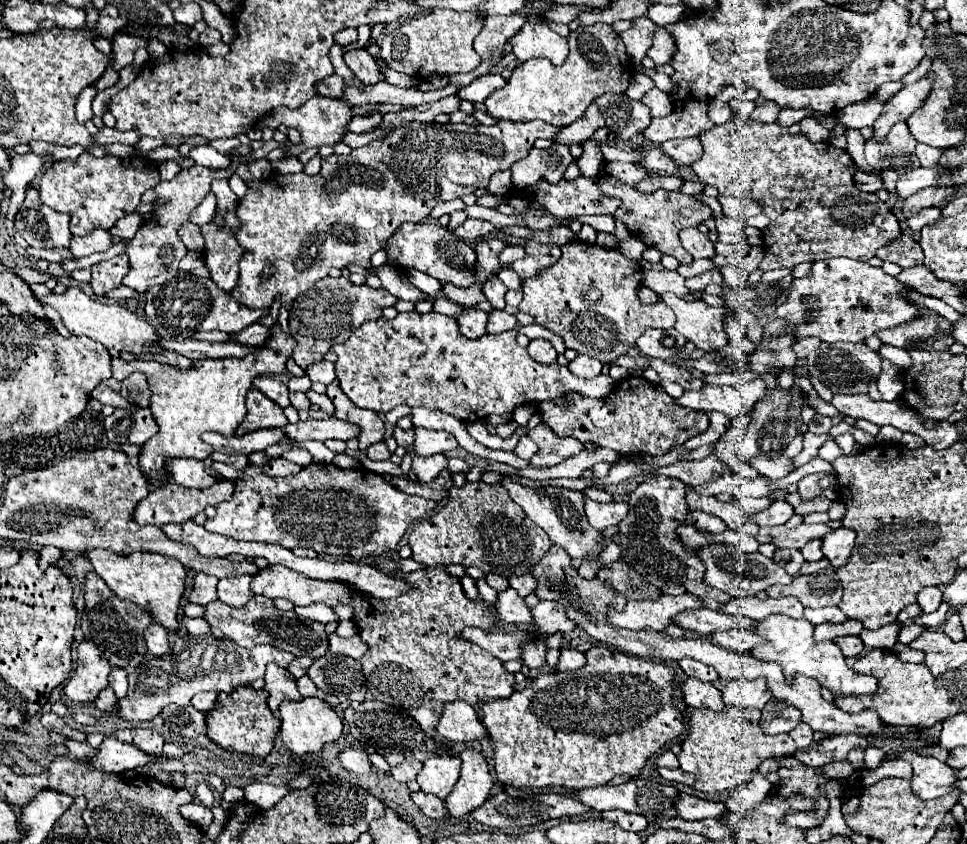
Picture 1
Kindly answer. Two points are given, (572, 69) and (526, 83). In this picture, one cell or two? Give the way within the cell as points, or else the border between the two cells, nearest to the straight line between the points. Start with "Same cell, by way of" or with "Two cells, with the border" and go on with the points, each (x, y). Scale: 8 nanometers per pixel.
Same cell, by way of (557, 77)

